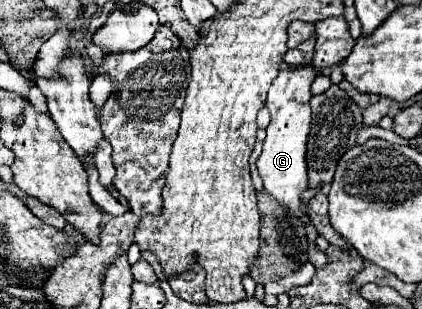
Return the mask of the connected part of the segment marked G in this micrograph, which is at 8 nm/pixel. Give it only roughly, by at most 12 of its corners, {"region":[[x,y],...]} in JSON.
{"region":[[313,67],[279,71],[257,157],[265,191],[303,225]]}

